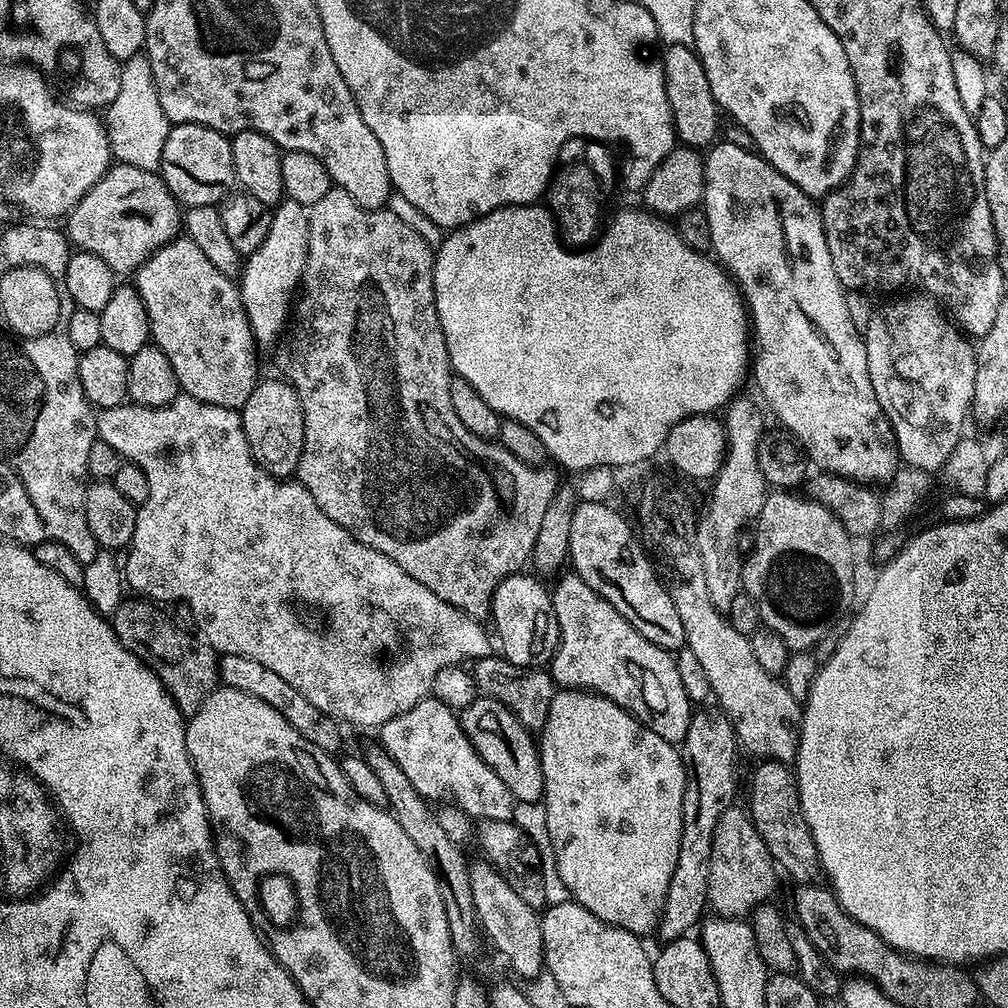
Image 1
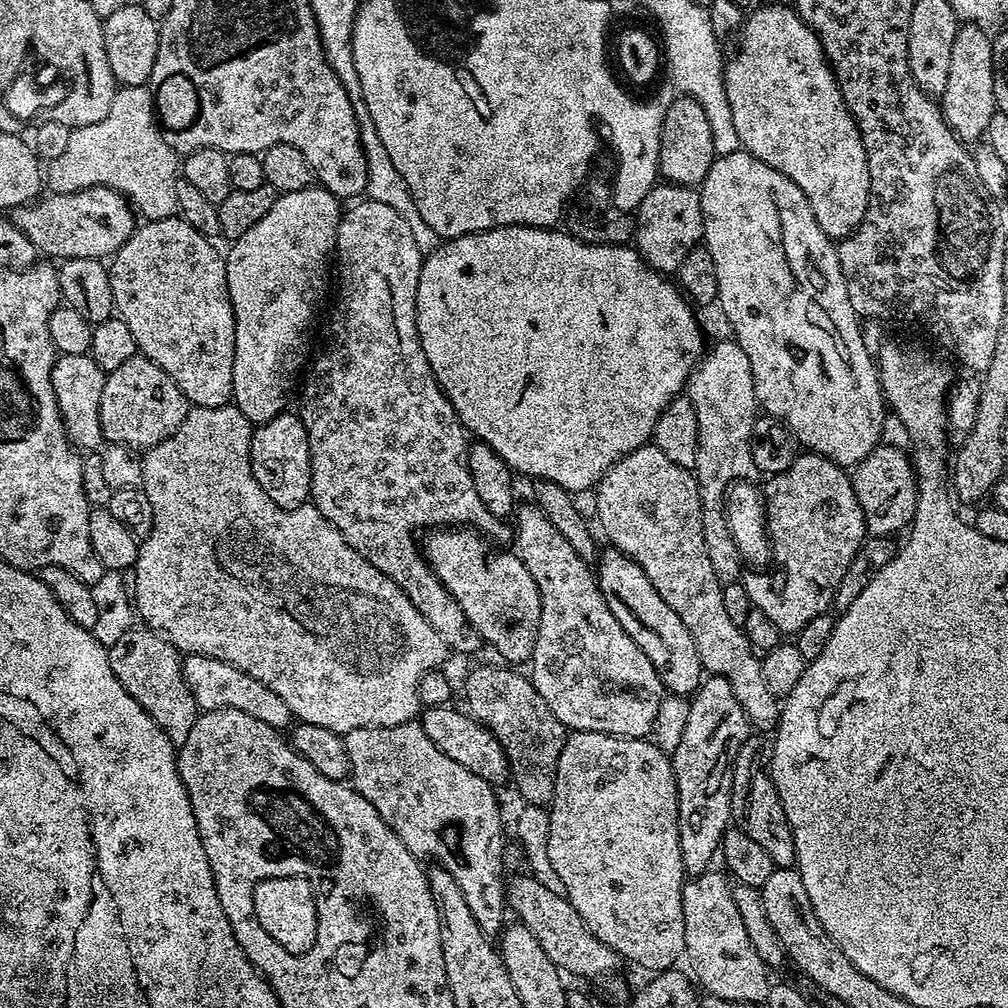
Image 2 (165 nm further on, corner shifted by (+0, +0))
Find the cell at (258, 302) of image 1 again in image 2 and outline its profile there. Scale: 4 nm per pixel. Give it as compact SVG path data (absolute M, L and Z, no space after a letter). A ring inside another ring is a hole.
M322 187L286 192L277 195L270 214L250 226L242 238L231 241L232 249L226 252L226 278L236 323L232 400L253 426L270 422L289 407L288 395L309 363L316 311L328 292L328 263L334 260L341 215L341 201Z

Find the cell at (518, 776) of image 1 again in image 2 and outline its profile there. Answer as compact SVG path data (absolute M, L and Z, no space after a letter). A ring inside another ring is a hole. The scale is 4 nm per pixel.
M456 706L424 708L418 722L426 730L426 738L430 738L430 742L434 742L434 746L438 746L438 750L442 750L446 758L454 758L458 766L466 766L470 774L478 774L478 778L482 778L487 784L507 785L510 780L508 759L498 738L494 738L494 734L485 724L480 724L471 715L461 712Z

